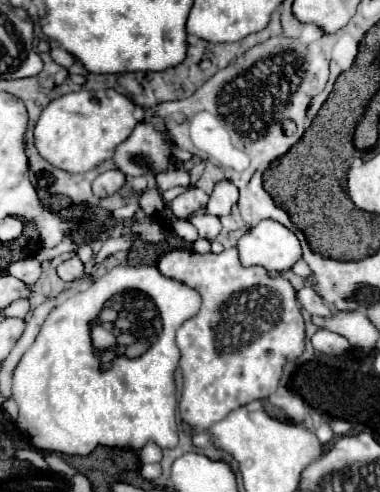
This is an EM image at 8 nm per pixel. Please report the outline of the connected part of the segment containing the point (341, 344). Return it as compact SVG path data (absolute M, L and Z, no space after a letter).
M317 330L311 338L311 344L317 352L323 352L323 354L343 354L351 348L345 336L331 330Z

